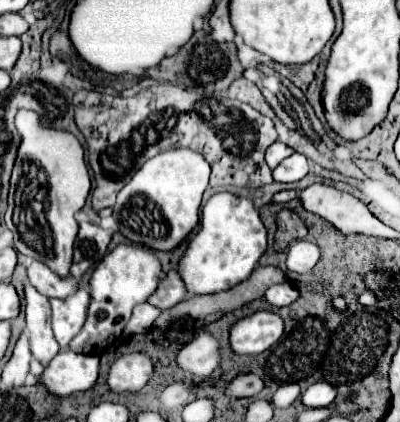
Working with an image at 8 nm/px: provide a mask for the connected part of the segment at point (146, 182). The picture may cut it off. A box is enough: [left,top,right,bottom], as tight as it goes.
[113,149,209,249]

